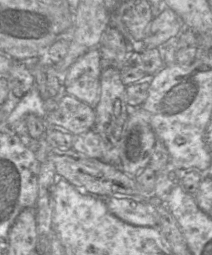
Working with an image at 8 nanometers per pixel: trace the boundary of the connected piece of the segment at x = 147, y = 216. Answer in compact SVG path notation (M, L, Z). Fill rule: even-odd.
M107 197L105 203L122 221L143 227L157 227L158 214L150 203L143 203L127 197Z

